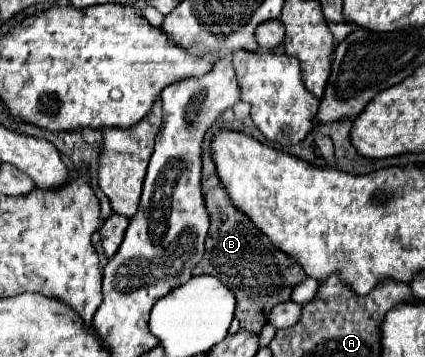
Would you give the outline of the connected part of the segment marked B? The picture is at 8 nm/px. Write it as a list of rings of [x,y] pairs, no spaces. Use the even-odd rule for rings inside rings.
[[[215,186],[205,194],[207,212],[211,218],[211,228],[205,240],[205,256],[193,268],[193,274],[211,274],[227,284],[235,296],[237,306],[235,316],[243,330],[259,332],[267,324],[269,310],[291,298],[291,288],[305,278],[305,270],[289,254],[279,250],[269,242],[259,228],[229,202],[229,194],[223,186]]]

